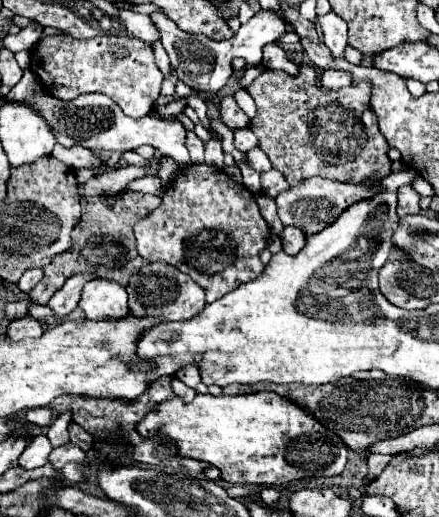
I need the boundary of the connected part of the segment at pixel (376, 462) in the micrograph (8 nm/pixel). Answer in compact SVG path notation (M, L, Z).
M370 455L368 457L368 461L366 461L366 465L368 465L368 473L366 473L366 479L368 481L372 481L372 479L376 479L378 477L378 473L390 463L390 455Z

